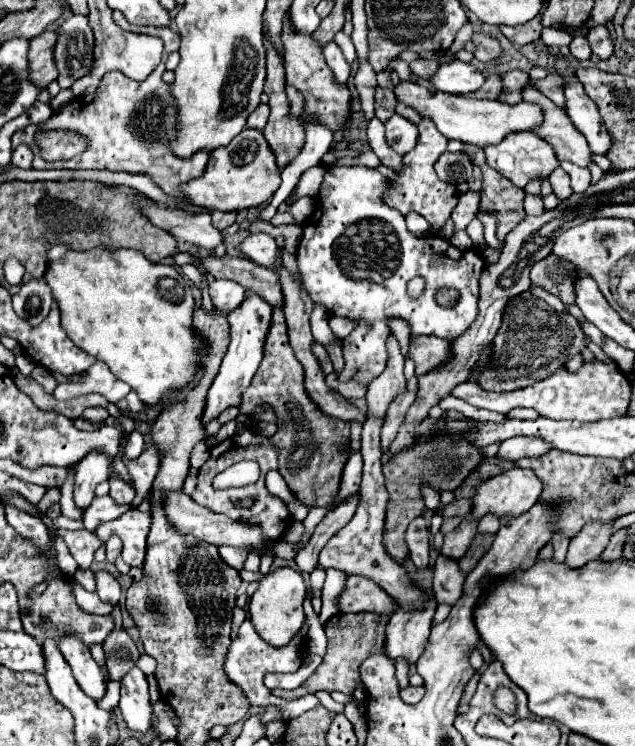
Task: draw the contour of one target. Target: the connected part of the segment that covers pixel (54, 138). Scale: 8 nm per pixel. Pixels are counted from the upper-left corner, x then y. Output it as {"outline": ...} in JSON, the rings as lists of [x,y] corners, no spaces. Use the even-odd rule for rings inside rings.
{"outline":[[[52,130],[52,132],[38,132],[36,142],[42,148],[44,160],[66,160],[78,156],[86,142],[76,132],[64,132],[64,130]]]}

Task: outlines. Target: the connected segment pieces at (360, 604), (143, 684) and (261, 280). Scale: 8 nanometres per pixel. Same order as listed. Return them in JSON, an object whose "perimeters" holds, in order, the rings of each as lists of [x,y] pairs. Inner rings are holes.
{"perimeters":[[[[348,576],[346,588],[338,600],[340,612],[376,612],[390,614],[396,610],[394,598],[378,584],[364,576]]],[[[132,668],[122,680],[122,690],[120,690],[120,701],[118,708],[132,730],[150,730],[152,720],[150,720],[150,696],[148,696],[148,682],[142,670]]],[[[208,256],[202,258],[204,268],[214,278],[228,278],[242,284],[246,290],[256,292],[272,306],[282,306],[282,292],[276,272],[254,264],[248,258],[230,258],[230,256]]]]}

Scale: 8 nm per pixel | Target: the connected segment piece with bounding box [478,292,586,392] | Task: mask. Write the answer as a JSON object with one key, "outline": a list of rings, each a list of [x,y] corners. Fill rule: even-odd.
{"outline":[[[524,292],[518,296],[520,300],[530,300],[516,304],[510,302],[504,310],[502,326],[492,342],[494,354],[488,370],[478,378],[478,384],[484,390],[494,392],[506,392],[514,390],[512,384],[516,378],[530,378],[532,382],[544,380],[552,376],[552,372],[558,372],[560,368],[566,368],[566,362],[580,354],[586,346],[584,332],[578,324],[578,320],[568,312],[556,312],[546,302],[534,298],[530,292]]]}

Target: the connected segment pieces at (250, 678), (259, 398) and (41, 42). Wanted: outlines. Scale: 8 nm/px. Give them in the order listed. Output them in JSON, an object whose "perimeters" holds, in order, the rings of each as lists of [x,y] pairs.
{"perimeters":[[[[246,618],[238,630],[238,636],[232,640],[230,644],[230,652],[228,652],[228,658],[226,658],[226,664],[224,664],[224,670],[228,672],[228,678],[238,684],[244,694],[248,696],[248,702],[254,704],[254,706],[280,706],[282,708],[282,716],[284,720],[288,718],[296,718],[300,714],[304,714],[306,710],[314,708],[318,704],[318,700],[308,694],[308,696],[300,696],[300,698],[294,698],[294,700],[284,700],[284,698],[278,698],[274,696],[262,682],[264,674],[266,672],[296,672],[300,666],[302,666],[302,650],[306,648],[306,634],[308,634],[308,622],[302,624],[300,632],[284,646],[284,648],[272,648],[266,640],[260,638],[260,634],[256,632],[254,624],[250,618]]],[[[280,308],[272,312],[270,332],[264,344],[264,358],[258,372],[252,378],[250,388],[244,392],[240,402],[240,414],[250,414],[260,404],[270,404],[276,412],[278,432],[272,442],[280,448],[278,472],[284,476],[290,490],[308,506],[330,506],[340,486],[340,474],[348,460],[346,442],[350,436],[350,424],[322,414],[304,390],[304,370],[296,360],[286,332],[286,320]]],[[[46,30],[40,36],[34,36],[30,40],[30,76],[32,82],[38,86],[48,86],[52,80],[56,80],[56,62],[52,60],[52,52],[56,46],[56,32]]]]}

